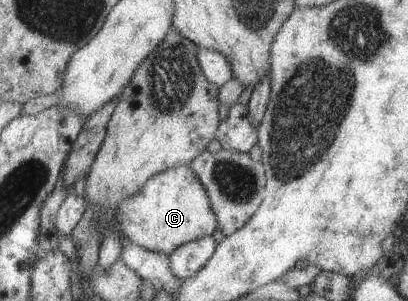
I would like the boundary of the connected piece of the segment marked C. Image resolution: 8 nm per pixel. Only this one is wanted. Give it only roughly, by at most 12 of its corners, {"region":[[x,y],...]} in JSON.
{"region":[[188,166],[152,176],[116,209],[125,239],[167,256],[217,219]]}

